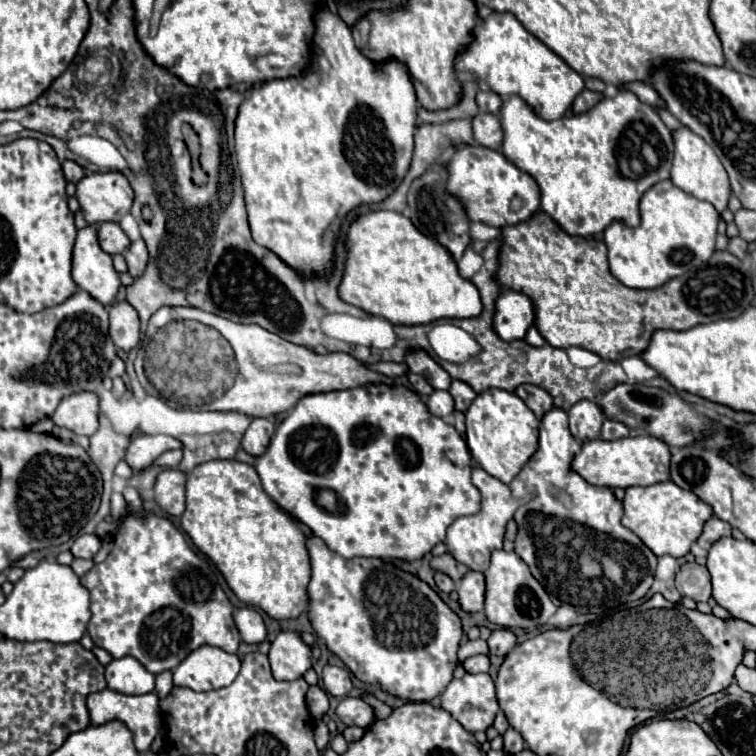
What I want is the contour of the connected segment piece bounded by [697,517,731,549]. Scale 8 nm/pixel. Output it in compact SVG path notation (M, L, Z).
M711 517L705 527L703 527L703 533L701 537L697 539L697 543L703 547L703 549L709 549L717 539L721 537L731 537L731 525L727 521L721 521L719 517Z

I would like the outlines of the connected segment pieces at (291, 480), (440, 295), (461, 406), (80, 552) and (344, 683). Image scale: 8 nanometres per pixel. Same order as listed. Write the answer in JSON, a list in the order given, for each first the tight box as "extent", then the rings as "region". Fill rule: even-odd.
[{"extent":[237,385,481,561],"region":[[[365,385],[365,387],[357,387],[357,389],[347,389],[347,391],[331,391],[331,393],[317,393],[317,395],[307,395],[303,397],[295,409],[279,423],[271,445],[267,449],[265,455],[261,457],[252,457],[243,449],[239,449],[237,459],[246,462],[259,473],[261,477],[261,485],[263,491],[287,513],[295,515],[295,519],[299,519],[305,527],[311,529],[311,533],[319,539],[323,539],[323,543],[327,543],[327,547],[331,547],[331,551],[351,559],[351,557],[379,557],[379,559],[405,559],[405,561],[417,561],[423,559],[437,543],[445,541],[445,531],[447,527],[463,515],[475,515],[481,511],[481,493],[479,489],[471,483],[471,453],[467,449],[465,439],[457,433],[457,429],[449,423],[445,423],[443,419],[431,415],[427,411],[427,405],[421,401],[421,397],[405,387],[387,387],[387,385]],[[321,489],[331,489],[335,491],[337,499],[339,499],[339,509],[337,511],[327,511],[325,507],[321,507],[317,503],[317,495]]]},{"extent":[341,211,483,325],"region":[[[371,211],[357,217],[349,229],[347,241],[349,257],[345,277],[341,281],[341,299],[375,315],[383,317],[393,325],[421,325],[437,319],[469,319],[479,317],[483,311],[481,295],[475,283],[461,277],[459,267],[435,239],[427,239],[405,215],[395,211]]]},{"extent":[449,379,477,413],"region":[[[453,379],[451,387],[449,387],[449,393],[451,393],[453,401],[455,401],[455,409],[457,409],[457,411],[463,411],[463,413],[469,409],[471,401],[473,401],[475,395],[477,395],[471,387],[467,387],[467,383],[463,383],[463,381],[459,381],[459,379]]]},{"extent":[71,535,101,559],"region":[[[81,535],[75,539],[71,553],[73,557],[81,557],[81,559],[91,559],[101,547],[101,541],[97,535]]]},{"extent":[321,665,353,697],"region":[[[325,665],[321,679],[323,679],[325,691],[331,693],[331,695],[335,695],[335,697],[345,697],[345,695],[353,689],[351,675],[349,675],[349,671],[343,669],[343,667]]]}]

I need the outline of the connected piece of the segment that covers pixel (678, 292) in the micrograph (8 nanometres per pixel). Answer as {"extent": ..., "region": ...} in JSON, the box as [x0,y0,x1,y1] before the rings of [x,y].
{"extent":[497,211,755,361],"region":[[[537,211],[529,221],[503,229],[503,247],[499,253],[497,281],[503,289],[513,289],[533,299],[535,325],[551,347],[559,349],[583,347],[597,353],[601,359],[621,361],[625,357],[641,355],[643,351],[647,351],[651,335],[659,329],[687,331],[695,325],[719,319],[737,319],[747,307],[753,305],[755,299],[755,291],[751,285],[753,277],[747,265],[729,251],[715,251],[715,257],[723,259],[709,261],[703,267],[691,269],[687,271],[687,275],[671,279],[663,287],[647,291],[631,289],[611,273],[607,263],[607,247],[603,241],[597,241],[593,237],[587,239],[587,237],[567,235],[545,211]]]}

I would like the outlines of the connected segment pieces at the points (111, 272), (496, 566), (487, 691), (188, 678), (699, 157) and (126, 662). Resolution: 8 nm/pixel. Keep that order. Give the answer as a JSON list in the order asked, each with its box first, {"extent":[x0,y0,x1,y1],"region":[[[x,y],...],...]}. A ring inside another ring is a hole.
[{"extent":[71,225,121,305],"region":[[[87,225],[77,233],[71,277],[79,289],[87,291],[103,305],[111,305],[115,301],[121,285],[119,273],[113,267],[111,255],[99,247],[95,225]]]},{"extent":[485,549,557,629],"region":[[[503,549],[493,551],[491,565],[485,571],[485,581],[487,581],[485,615],[495,625],[521,627],[521,629],[541,627],[557,611],[543,585],[531,575],[527,563],[523,563],[523,559],[519,559],[515,551],[503,551]]]},{"extent":[441,673,499,731],"region":[[[465,673],[461,679],[453,679],[441,693],[441,707],[467,731],[485,731],[493,725],[495,713],[499,711],[495,683],[489,673]]]},{"extent":[173,645,241,691],"region":[[[203,645],[187,655],[177,669],[173,669],[173,683],[193,691],[211,691],[227,687],[235,681],[241,661],[219,647]]]},{"extent":[671,127,731,213],"region":[[[687,127],[677,129],[673,133],[673,139],[675,139],[675,159],[673,159],[673,169],[671,169],[671,181],[685,193],[697,199],[709,201],[717,209],[717,213],[723,213],[731,197],[731,185],[727,179],[727,171],[723,163],[719,161],[719,157],[715,155],[715,151],[711,151],[711,147]]]},{"extent":[105,657,155,695],"region":[[[135,657],[113,659],[105,667],[107,687],[125,695],[143,695],[155,689],[155,675],[151,675]]]}]

